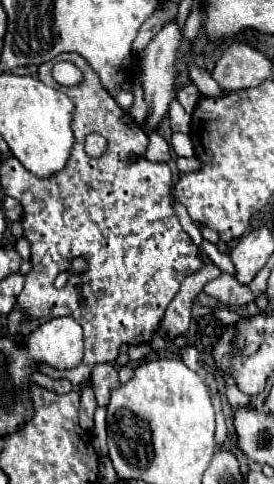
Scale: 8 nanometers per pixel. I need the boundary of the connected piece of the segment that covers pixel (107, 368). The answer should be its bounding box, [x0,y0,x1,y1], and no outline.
[91,363,119,407]

